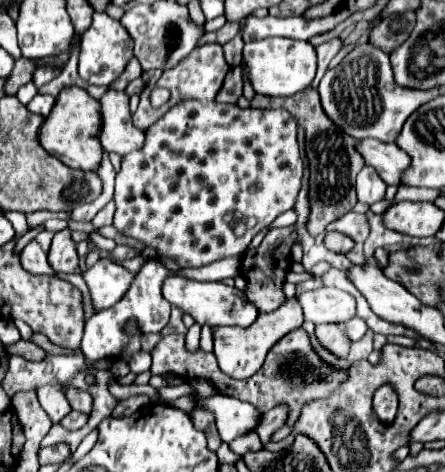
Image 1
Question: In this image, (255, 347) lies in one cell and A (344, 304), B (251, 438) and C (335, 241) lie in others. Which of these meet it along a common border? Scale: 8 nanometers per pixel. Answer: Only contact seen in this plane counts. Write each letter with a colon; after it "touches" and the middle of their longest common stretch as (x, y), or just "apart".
A: touches (301, 307)
B: apart
C: apart

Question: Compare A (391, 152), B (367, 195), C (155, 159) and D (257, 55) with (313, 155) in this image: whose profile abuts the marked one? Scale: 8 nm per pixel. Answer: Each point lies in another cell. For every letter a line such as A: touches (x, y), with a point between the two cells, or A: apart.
A: touches (360, 153)
B: touches (355, 183)
C: touches (279, 107)
D: touches (281, 96)

